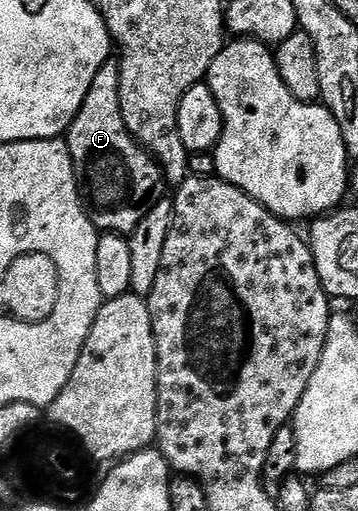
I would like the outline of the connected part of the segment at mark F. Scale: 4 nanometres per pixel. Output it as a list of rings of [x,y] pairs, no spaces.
[[[110,57],[99,73],[95,73],[95,81],[91,81],[91,89],[67,132],[77,185],[87,193],[83,199],[85,211],[101,233],[133,232],[145,216],[151,200],[158,194],[157,186],[163,183],[161,166],[138,143],[123,121],[120,84],[120,62]]]

